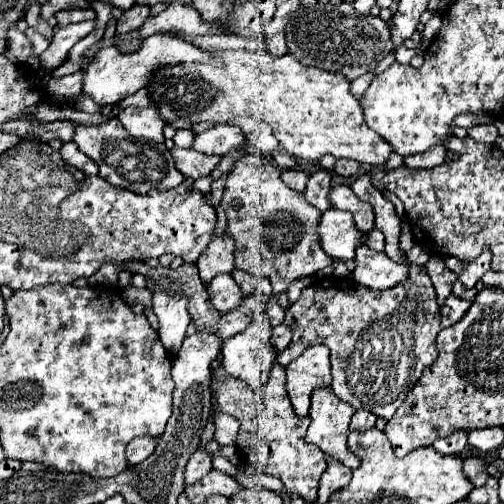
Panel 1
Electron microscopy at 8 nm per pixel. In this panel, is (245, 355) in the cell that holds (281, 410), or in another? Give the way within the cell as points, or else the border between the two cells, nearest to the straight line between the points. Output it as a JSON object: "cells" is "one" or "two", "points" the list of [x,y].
{"cells":"two","points":[[228,374],[232,377],[243,379],[248,383],[248,387],[256,392],[268,385],[270,371],[274,363],[277,362]]}

